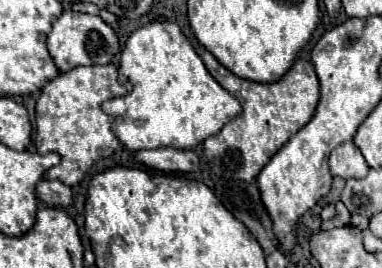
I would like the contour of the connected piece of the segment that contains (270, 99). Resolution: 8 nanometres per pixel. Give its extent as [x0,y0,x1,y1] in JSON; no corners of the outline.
[196,46,320,182]

